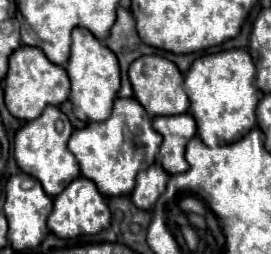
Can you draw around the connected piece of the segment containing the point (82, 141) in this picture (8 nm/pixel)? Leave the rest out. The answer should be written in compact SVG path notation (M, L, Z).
M118 98L114 102L112 116L104 124L94 122L72 132L68 140L68 150L78 160L82 176L92 180L100 194L130 196L134 190L136 174L154 164L160 142L162 138L154 132L152 118L136 102L136 98Z

